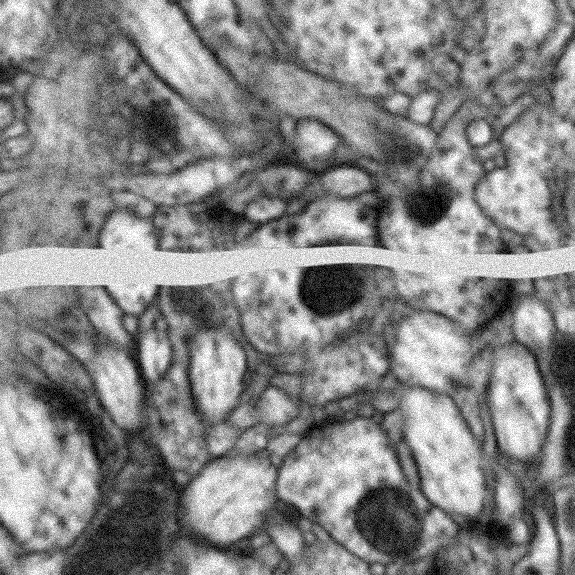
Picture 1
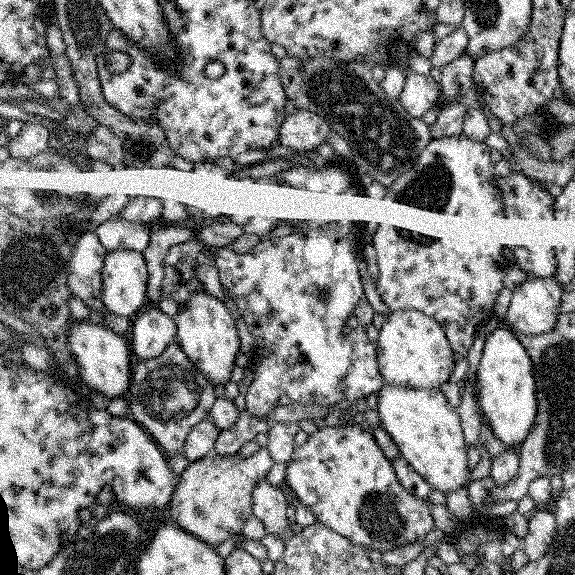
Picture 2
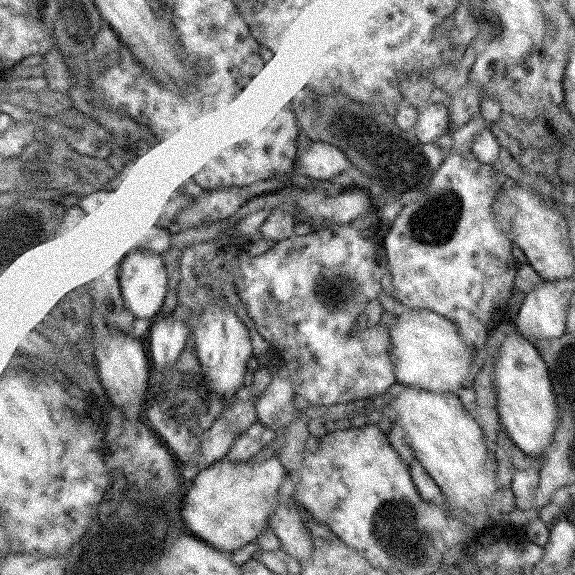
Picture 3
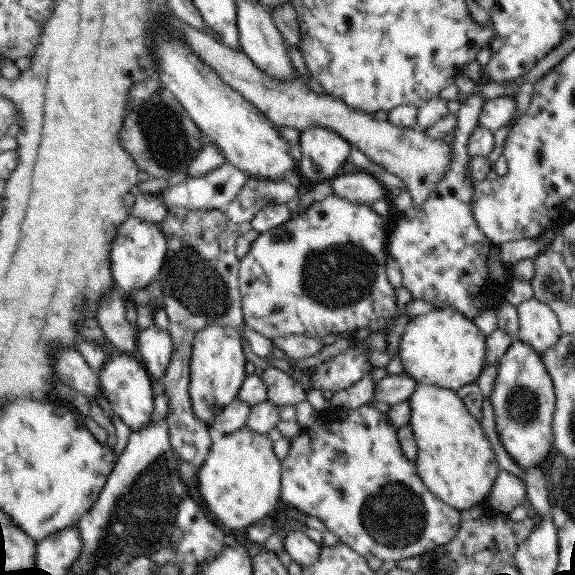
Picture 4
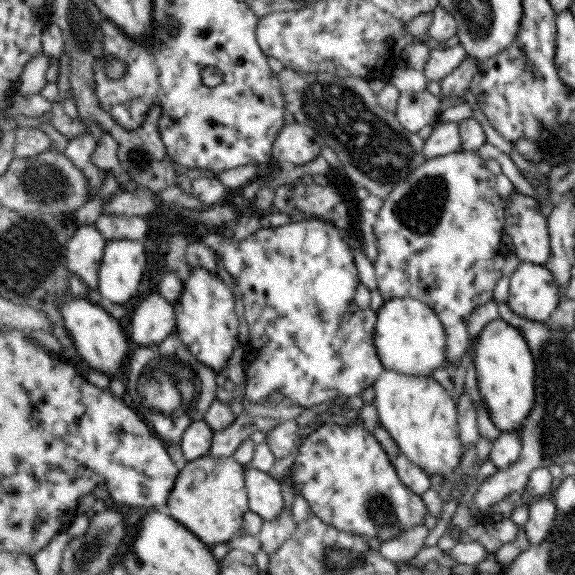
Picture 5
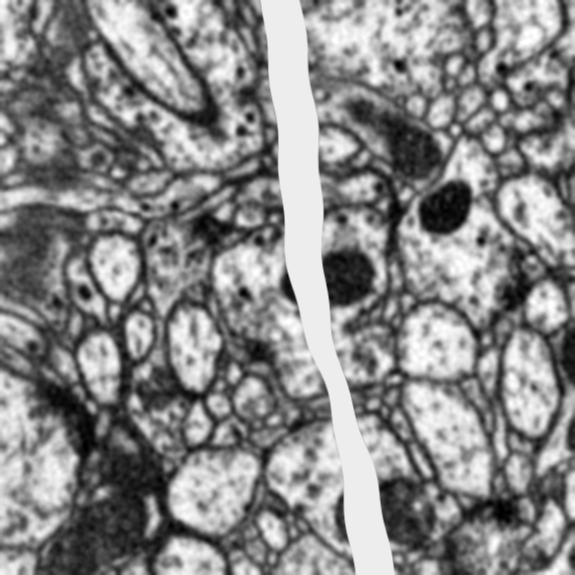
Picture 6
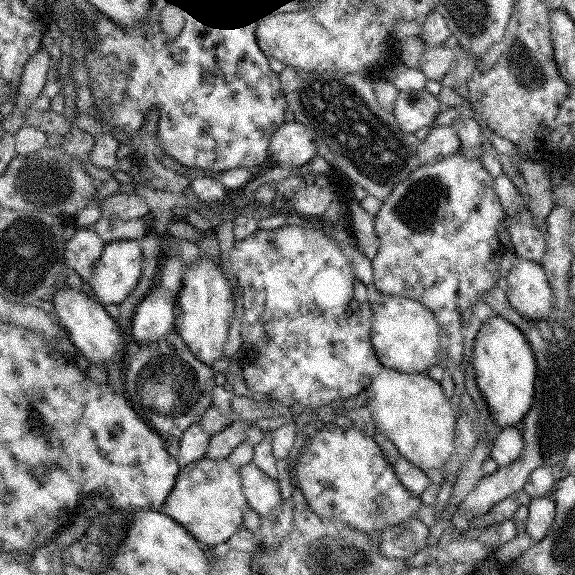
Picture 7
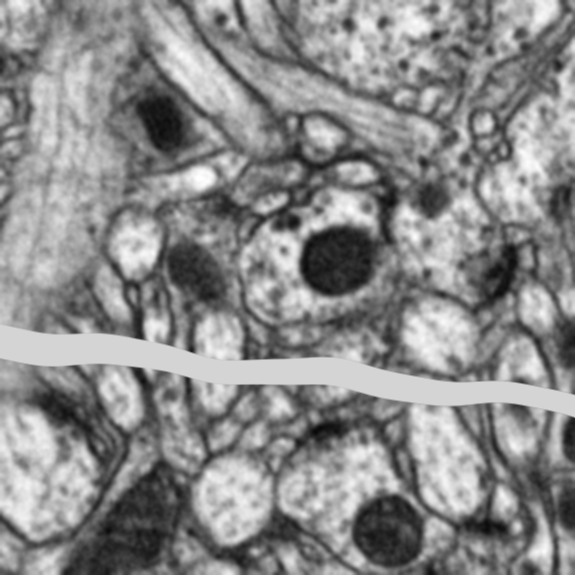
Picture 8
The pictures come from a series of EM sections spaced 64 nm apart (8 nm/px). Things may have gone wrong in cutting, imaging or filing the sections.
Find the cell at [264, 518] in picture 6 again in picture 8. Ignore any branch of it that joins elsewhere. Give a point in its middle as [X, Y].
[290, 557]

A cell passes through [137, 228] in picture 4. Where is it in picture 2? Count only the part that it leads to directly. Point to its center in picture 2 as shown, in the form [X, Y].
[127, 273]

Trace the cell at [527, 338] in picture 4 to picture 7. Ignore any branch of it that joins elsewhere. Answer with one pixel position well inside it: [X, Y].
[528, 291]

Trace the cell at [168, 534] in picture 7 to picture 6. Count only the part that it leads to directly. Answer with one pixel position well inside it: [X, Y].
[196, 574]

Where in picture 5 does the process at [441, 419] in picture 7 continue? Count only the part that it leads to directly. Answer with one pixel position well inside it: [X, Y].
[415, 410]

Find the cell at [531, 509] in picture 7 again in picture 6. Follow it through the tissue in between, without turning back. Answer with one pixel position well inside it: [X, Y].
[551, 530]

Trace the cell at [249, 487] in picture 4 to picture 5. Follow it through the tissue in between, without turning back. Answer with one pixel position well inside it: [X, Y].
[212, 498]

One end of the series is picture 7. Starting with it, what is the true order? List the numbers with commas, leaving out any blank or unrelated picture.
7, 5, 2, 3, 6, 1, 8, 4

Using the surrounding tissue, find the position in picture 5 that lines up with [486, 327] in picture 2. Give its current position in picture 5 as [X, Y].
[487, 318]

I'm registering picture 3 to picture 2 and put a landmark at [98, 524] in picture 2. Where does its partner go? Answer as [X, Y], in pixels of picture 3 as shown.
[107, 520]

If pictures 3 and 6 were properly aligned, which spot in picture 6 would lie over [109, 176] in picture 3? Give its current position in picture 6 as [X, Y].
[109, 193]

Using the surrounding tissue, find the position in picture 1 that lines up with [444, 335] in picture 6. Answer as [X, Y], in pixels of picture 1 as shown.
[432, 342]

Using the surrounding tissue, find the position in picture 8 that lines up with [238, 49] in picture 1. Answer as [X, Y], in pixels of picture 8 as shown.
[242, 50]

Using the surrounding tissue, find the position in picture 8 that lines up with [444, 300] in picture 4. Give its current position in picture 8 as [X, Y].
[446, 286]

